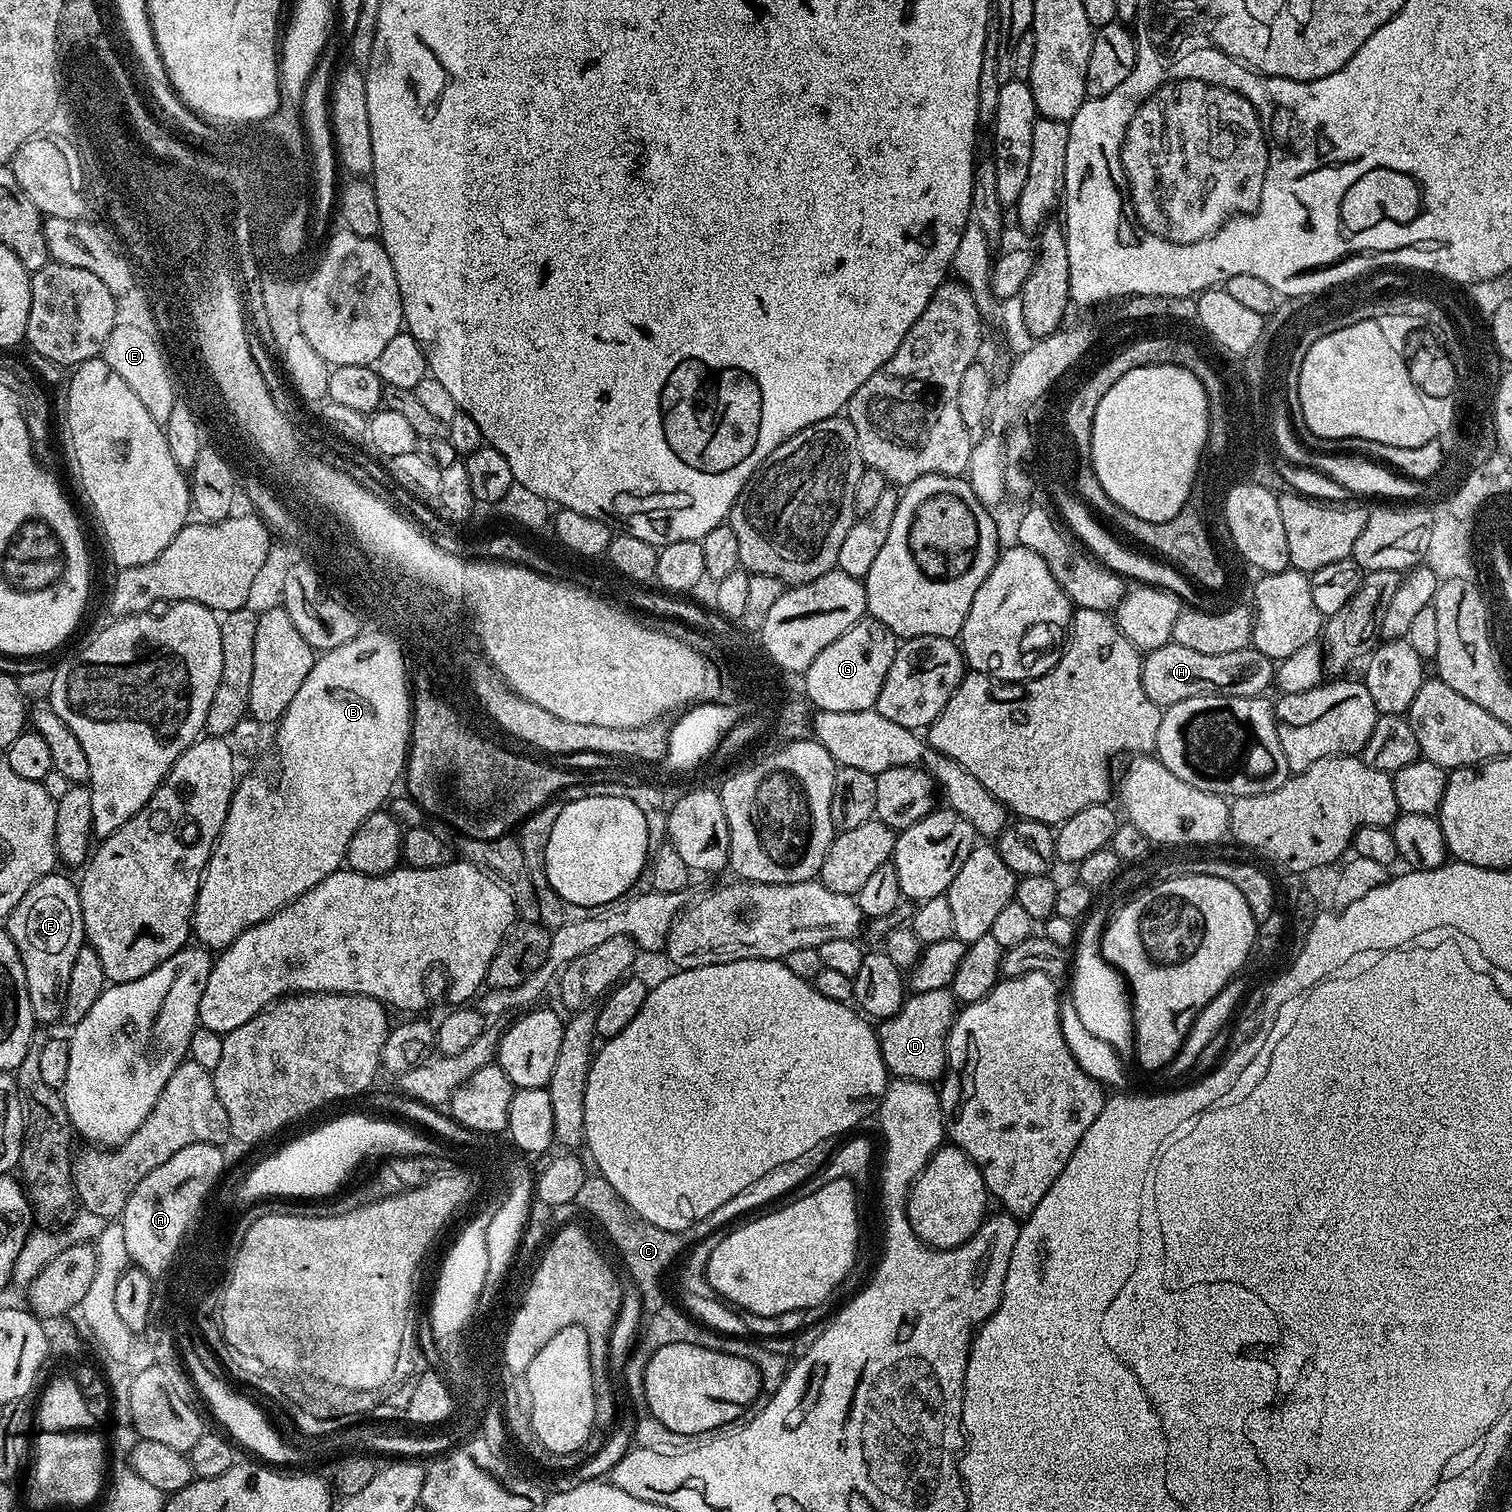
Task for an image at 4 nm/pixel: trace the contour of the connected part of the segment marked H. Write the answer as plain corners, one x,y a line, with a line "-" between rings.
1175,642
1153,648
1142,660
1142,686
1161,709
1195,696
1258,696
1274,684
1274,661
1257,648
1230,650
1230,654
1202,654

